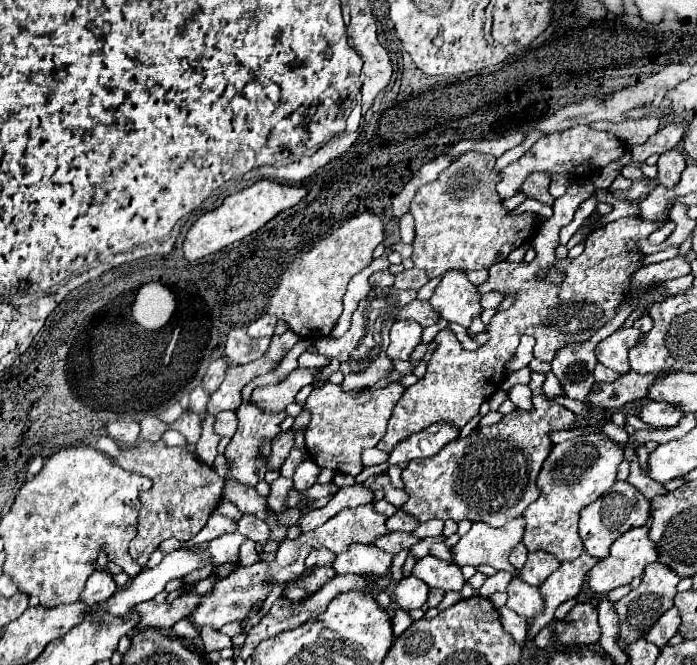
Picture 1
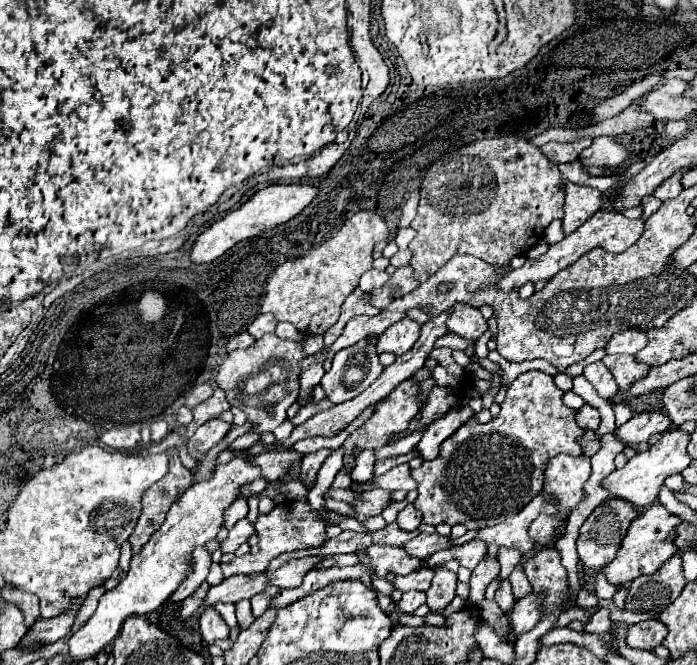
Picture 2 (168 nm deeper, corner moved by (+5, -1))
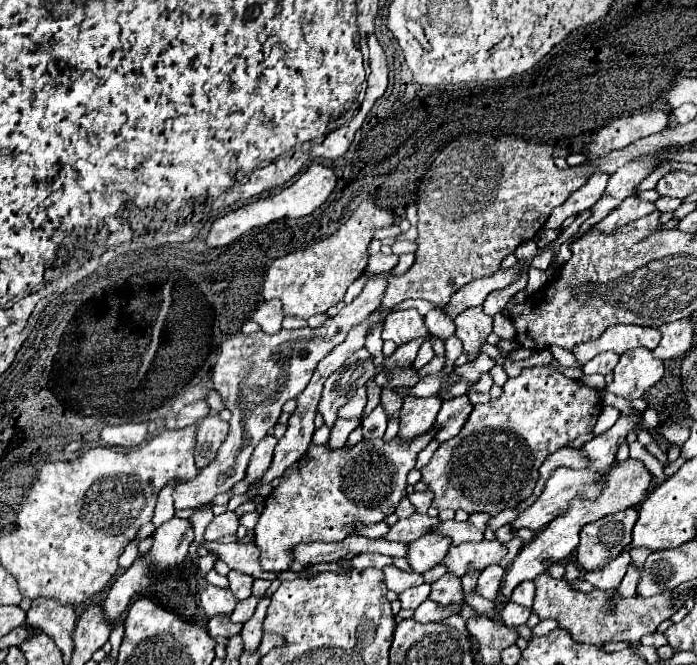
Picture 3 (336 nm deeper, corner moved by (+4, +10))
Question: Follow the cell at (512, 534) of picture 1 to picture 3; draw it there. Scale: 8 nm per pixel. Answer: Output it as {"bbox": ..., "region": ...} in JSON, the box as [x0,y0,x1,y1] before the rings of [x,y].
{"bbox":[511,467,605,531],"region":[[[559,467],[553,471],[553,475],[547,479],[545,483],[545,489],[541,493],[541,497],[529,507],[525,509],[511,525],[521,529],[521,527],[529,527],[533,531],[541,531],[545,525],[549,525],[555,517],[559,517],[561,513],[567,513],[571,501],[575,497],[581,497],[581,499],[597,499],[601,495],[601,483],[605,479],[605,473],[597,473],[597,471],[577,471],[577,469],[569,469],[569,467]]]}

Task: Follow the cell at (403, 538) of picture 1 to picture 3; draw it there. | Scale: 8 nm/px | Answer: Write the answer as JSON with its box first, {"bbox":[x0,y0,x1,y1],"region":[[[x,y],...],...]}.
{"bbox":[435,521,483,545],"region":[[[445,521],[441,525],[435,527],[435,533],[447,535],[453,539],[453,545],[461,545],[461,543],[473,543],[473,541],[483,541],[483,531],[475,529],[469,521],[459,523],[459,521]]]}

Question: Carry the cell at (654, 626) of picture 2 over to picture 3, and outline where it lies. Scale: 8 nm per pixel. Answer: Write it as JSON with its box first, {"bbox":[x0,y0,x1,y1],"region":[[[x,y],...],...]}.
{"bbox":[533,573,681,647],"region":[[[549,573],[539,575],[533,583],[537,587],[533,611],[539,615],[539,619],[555,619],[561,629],[571,633],[573,641],[597,647],[611,641],[627,641],[631,645],[637,645],[639,639],[647,633],[653,633],[661,621],[671,619],[671,615],[675,613],[673,597],[681,597],[681,593],[673,595],[673,591],[665,591],[647,599],[641,595],[625,599],[617,589],[595,589],[591,593],[581,593],[571,589],[563,579],[553,579]]]}

